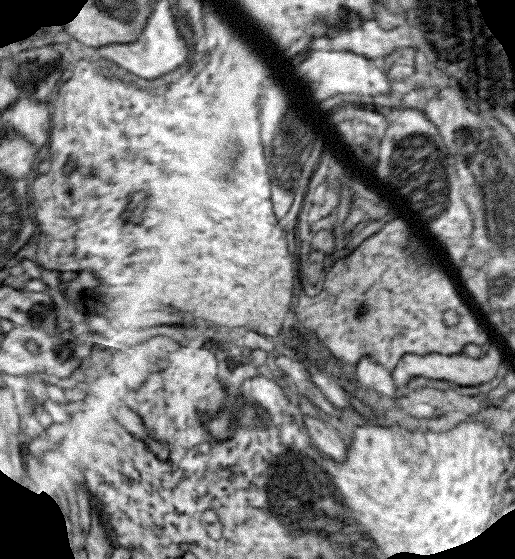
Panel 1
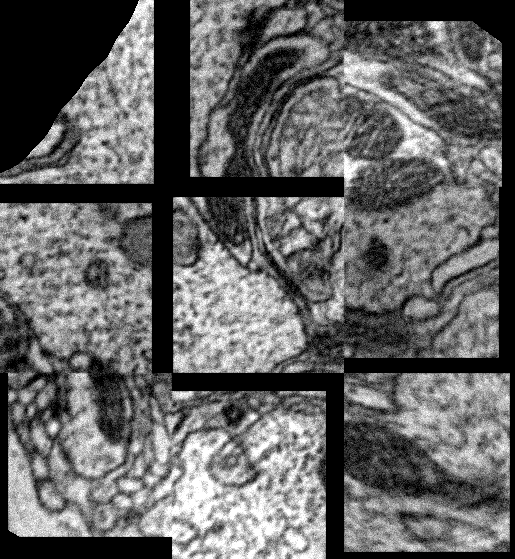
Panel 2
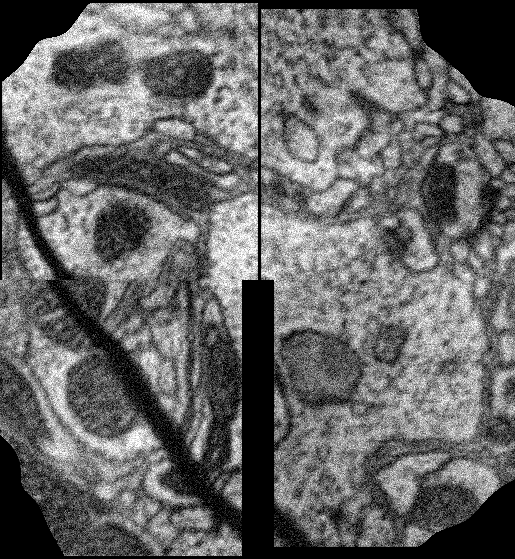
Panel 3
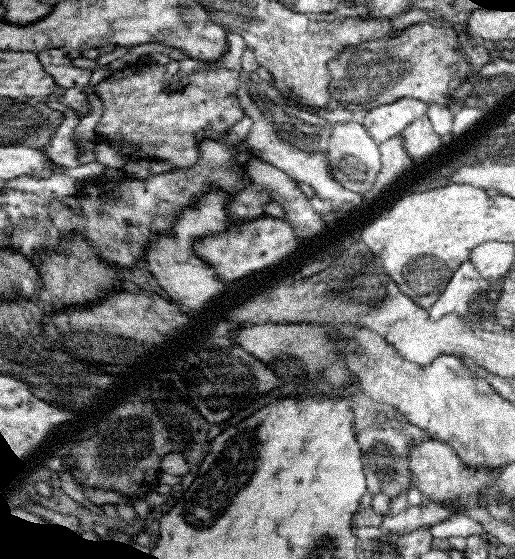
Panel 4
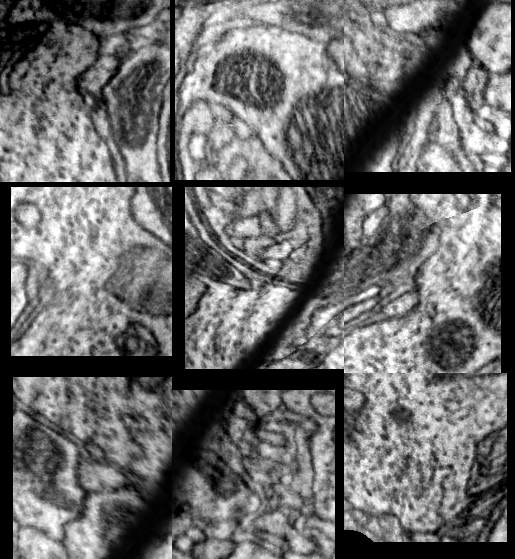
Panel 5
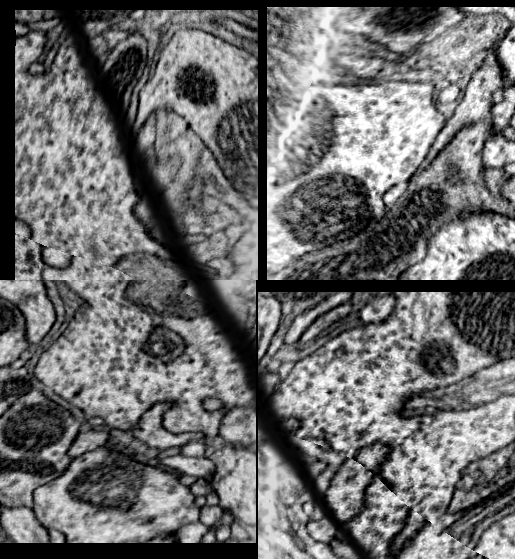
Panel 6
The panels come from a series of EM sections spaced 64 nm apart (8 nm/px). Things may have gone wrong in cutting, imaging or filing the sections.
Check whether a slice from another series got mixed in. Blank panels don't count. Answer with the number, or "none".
4

